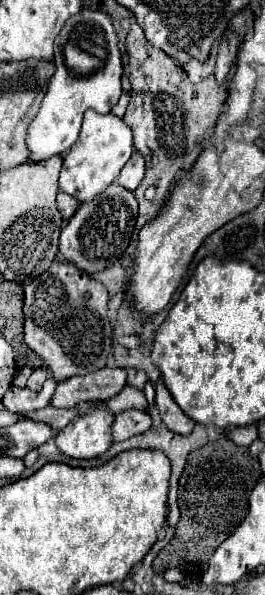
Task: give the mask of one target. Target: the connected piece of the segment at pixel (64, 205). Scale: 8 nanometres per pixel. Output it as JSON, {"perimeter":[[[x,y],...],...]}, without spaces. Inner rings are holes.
{"perimeter":[[[58,192],[58,196],[56,196],[56,206],[58,206],[62,218],[68,220],[68,218],[76,212],[76,208],[78,208],[78,200],[74,200],[72,196],[66,196],[64,192]]]}

